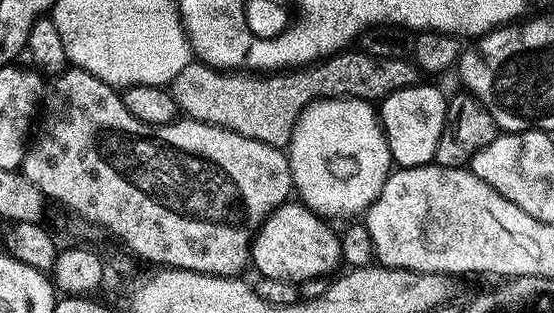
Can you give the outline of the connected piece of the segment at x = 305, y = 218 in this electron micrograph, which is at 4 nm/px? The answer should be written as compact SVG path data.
M289 200L268 215L252 239L251 265L256 266L260 278L273 278L301 283L311 278L331 275L336 265L341 265L340 234L332 231L325 219L296 200Z

